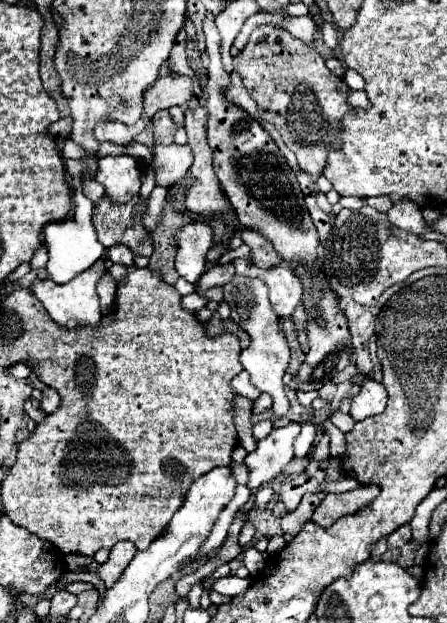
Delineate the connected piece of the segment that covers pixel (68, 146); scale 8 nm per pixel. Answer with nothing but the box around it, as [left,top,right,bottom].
[62,140,88,158]

